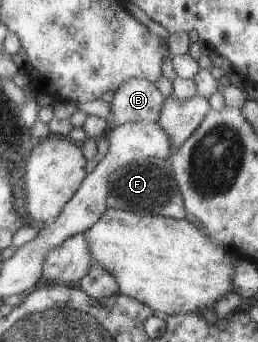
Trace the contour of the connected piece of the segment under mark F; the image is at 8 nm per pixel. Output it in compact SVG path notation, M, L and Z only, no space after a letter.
M149 158L132 161L111 172L108 177L108 208L137 213L140 216L169 216L183 219L186 209L170 159Z

